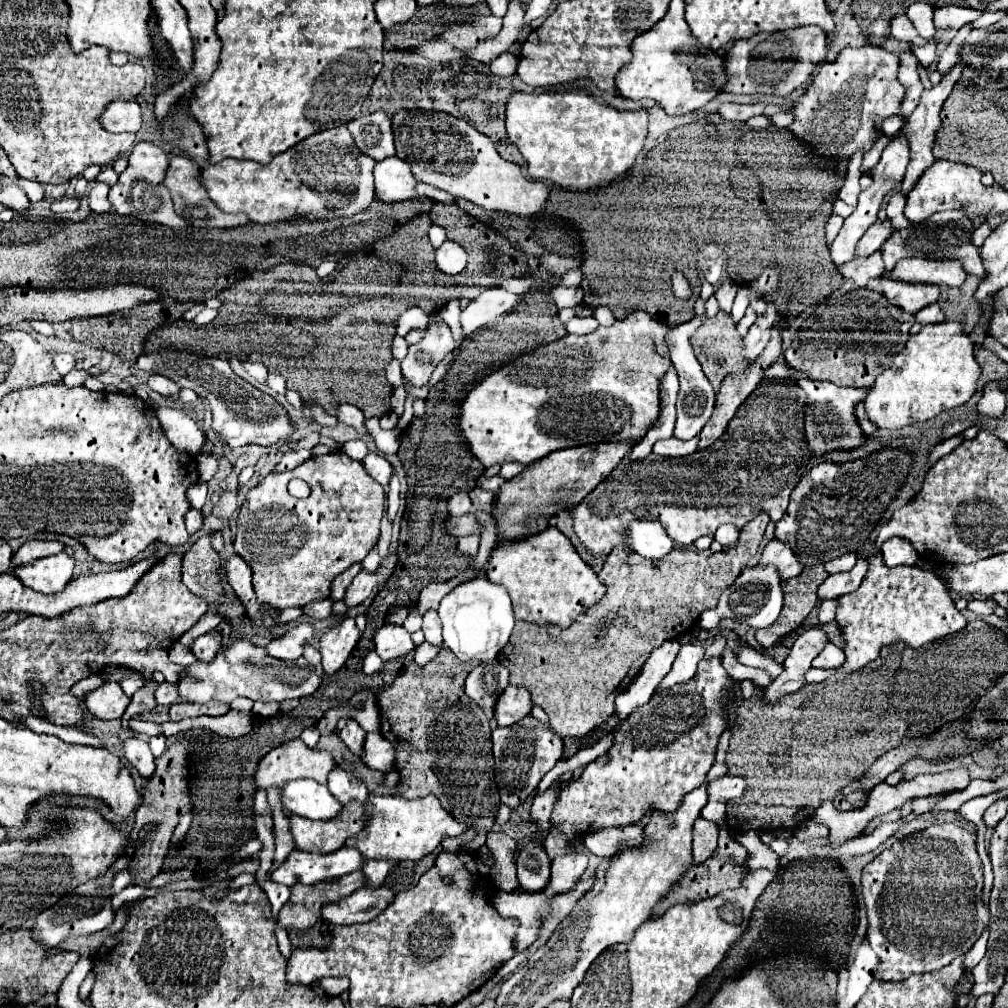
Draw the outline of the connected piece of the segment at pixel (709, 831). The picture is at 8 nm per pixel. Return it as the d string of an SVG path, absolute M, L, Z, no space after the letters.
M699 817L693 825L693 859L695 863L705 861L717 847L719 827L703 817Z

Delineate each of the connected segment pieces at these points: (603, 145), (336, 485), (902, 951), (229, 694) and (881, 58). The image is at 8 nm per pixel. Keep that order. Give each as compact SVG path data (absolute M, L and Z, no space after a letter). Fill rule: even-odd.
M583 89L577 91L559 91L559 93L523 93L513 91L505 103L507 115L507 135L513 145L519 147L521 155L529 165L529 177L551 181L555 185L567 189L595 189L601 181L615 181L627 169L635 165L637 155L643 149L643 141L647 137L647 111L619 111L607 105L603 99L599 101L595 95L589 95Z
M345 453L317 455L293 471L267 475L257 487L249 491L237 517L237 537L233 547L235 553L243 557L253 569L253 587L261 603L271 603L277 609L303 607L313 601L329 599L331 581L351 563L363 561L367 557L369 549L379 537L379 521L383 511L385 489L363 469L361 463L351 461ZM293 477L303 479L311 487L311 495L307 499L295 499L287 493L287 483Z
M935 823L923 831L897 839L863 869L863 899L869 917L869 943L879 955L879 975L887 981L929 973L965 953L989 925L989 909L983 907L983 865L977 853L977 835L957 823Z
M233 639L227 647L223 645L215 659L205 663L205 661L195 661L193 665L185 667L183 673L179 675L177 691L183 701L189 703L207 703L211 699L231 703L237 697L247 697L251 701L275 701L281 703L283 699L293 699L293 697L305 697L317 691L321 685L321 679L313 673L313 667L299 657L297 663L287 663L275 657L269 657L263 647L251 643L249 639ZM291 665L305 667L301 671L287 669Z
M865 45L853 51L841 51L833 63L823 63L809 89L795 103L795 121L787 127L799 139L815 145L819 155L851 157L853 151L865 149L883 135L881 121L897 115L905 97L897 81L899 57L877 45Z

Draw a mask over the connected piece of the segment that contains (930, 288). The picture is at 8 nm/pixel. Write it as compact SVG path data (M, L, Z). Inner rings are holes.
M881 279L879 289L893 305L899 305L911 315L927 305L937 303L939 299L939 285L907 285L901 281Z

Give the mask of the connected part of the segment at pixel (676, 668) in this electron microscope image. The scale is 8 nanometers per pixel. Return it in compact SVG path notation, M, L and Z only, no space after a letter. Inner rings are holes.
M699 643L683 645L675 663L673 663L673 667L671 667L671 671L663 677L663 681L659 683L657 689L667 689L667 687L673 687L677 683L689 681L695 675L701 659L703 659L703 647Z

